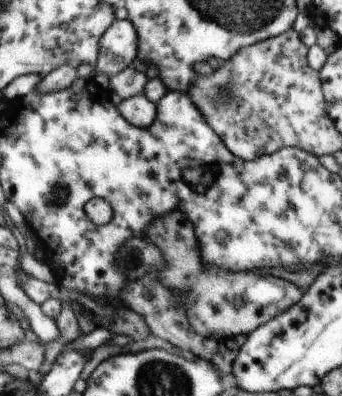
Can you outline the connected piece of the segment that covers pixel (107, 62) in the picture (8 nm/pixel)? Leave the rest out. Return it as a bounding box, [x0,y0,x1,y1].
[91,19,137,75]

